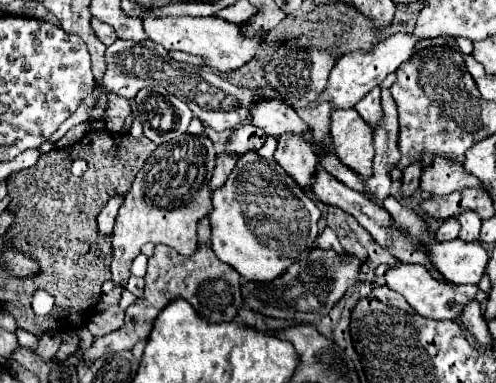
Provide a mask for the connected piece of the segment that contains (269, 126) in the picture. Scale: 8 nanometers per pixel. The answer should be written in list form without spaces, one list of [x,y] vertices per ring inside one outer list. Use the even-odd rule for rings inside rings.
[[[258,102],[258,106],[252,110],[252,124],[264,130],[268,136],[312,132],[296,110],[284,102]]]

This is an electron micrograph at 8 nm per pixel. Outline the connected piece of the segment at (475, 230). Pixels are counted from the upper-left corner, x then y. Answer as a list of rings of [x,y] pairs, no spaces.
[[[462,212],[458,216],[458,222],[460,222],[460,234],[458,238],[462,242],[476,242],[478,236],[480,236],[480,218],[478,214],[470,214],[470,212]]]

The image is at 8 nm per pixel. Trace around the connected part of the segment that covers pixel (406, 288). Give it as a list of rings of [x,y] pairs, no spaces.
[[[398,264],[396,268],[390,268],[386,272],[386,286],[394,292],[400,292],[406,302],[410,302],[412,310],[424,318],[432,320],[456,320],[462,314],[462,306],[470,300],[474,300],[474,294],[478,286],[452,286],[452,284],[440,284],[436,282],[430,272],[420,264]]]

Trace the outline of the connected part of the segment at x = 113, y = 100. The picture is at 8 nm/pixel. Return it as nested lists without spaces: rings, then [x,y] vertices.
[[[110,94],[110,96],[108,96],[108,102],[106,102],[106,114],[104,114],[104,118],[106,118],[106,116],[120,116],[120,118],[126,118],[130,112],[132,112],[132,110],[130,110],[128,100],[124,100],[124,98],[116,96],[116,94]]]

